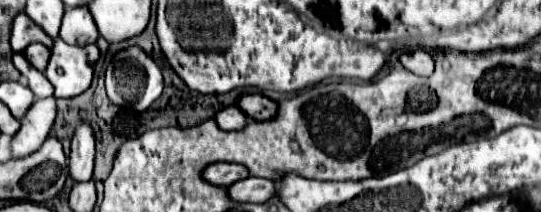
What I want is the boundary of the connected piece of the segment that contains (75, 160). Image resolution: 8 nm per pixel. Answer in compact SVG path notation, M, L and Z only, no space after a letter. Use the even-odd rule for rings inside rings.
M84 122L78 126L72 138L72 152L70 152L70 176L74 182L88 182L92 178L92 164L94 164L94 134L92 128Z

